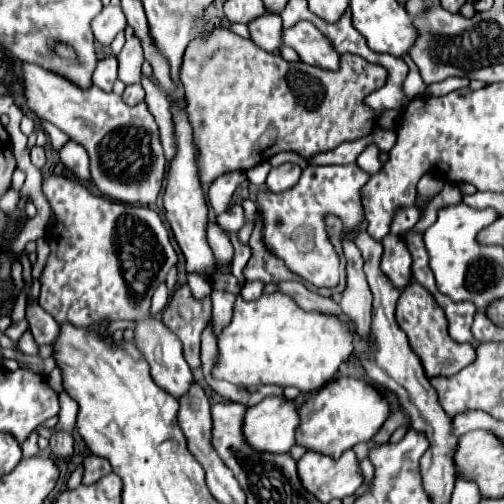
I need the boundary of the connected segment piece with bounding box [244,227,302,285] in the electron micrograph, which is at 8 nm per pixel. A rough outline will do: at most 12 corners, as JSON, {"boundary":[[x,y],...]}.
{"boundary":[[262,229],[250,237],[246,281],[300,281],[282,259],[266,251]]}

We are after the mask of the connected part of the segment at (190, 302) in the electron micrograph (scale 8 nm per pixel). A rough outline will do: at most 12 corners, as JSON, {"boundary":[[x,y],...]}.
{"boundary":[[178,287],[162,323],[182,341],[192,371],[200,367],[200,335],[211,299],[196,301]]}

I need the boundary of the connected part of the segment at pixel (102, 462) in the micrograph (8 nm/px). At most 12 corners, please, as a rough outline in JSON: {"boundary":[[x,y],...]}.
{"boundary":[[90,455],[84,459],[82,485],[112,473],[106,459]]}

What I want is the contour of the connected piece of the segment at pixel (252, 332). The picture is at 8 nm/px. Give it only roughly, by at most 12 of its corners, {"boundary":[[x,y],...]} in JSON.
{"boundary":[[290,295],[236,297],[214,379],[238,387],[336,379],[348,323]]}

